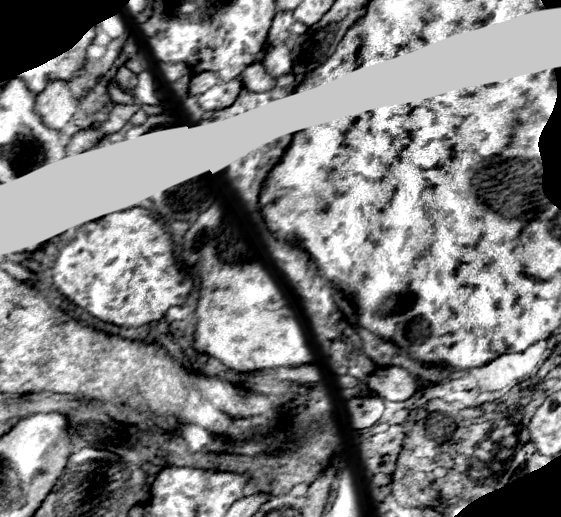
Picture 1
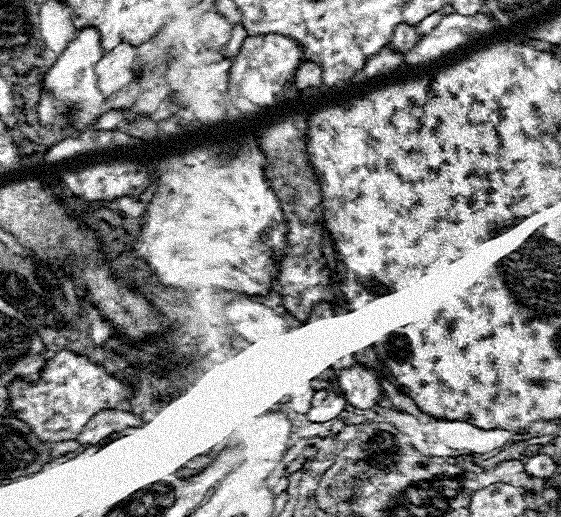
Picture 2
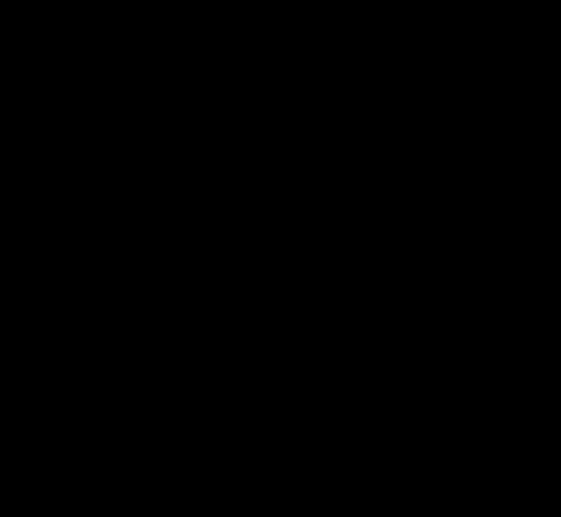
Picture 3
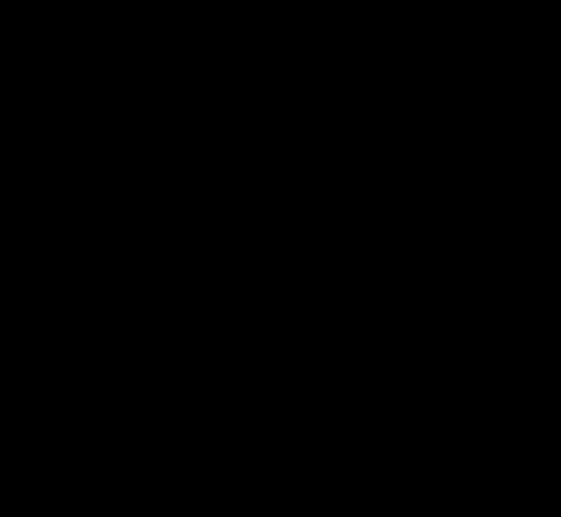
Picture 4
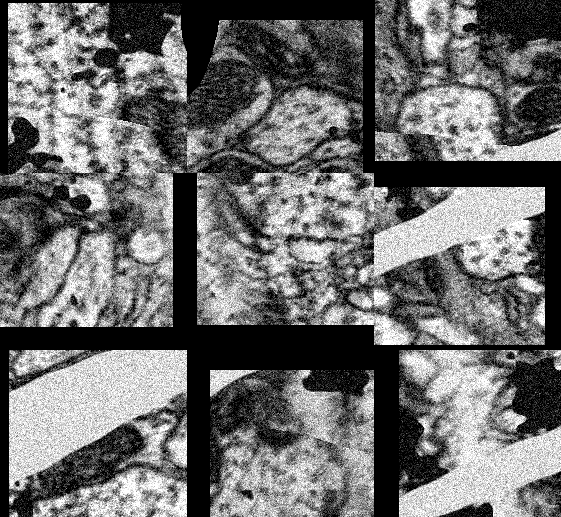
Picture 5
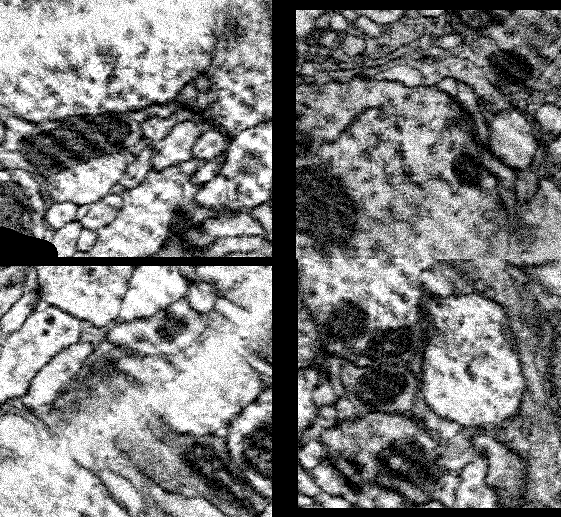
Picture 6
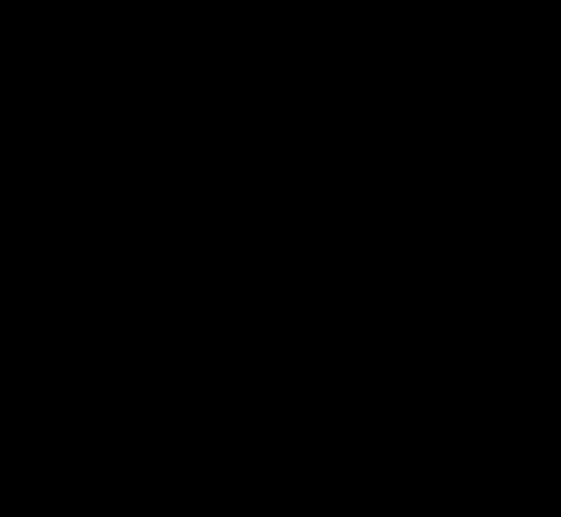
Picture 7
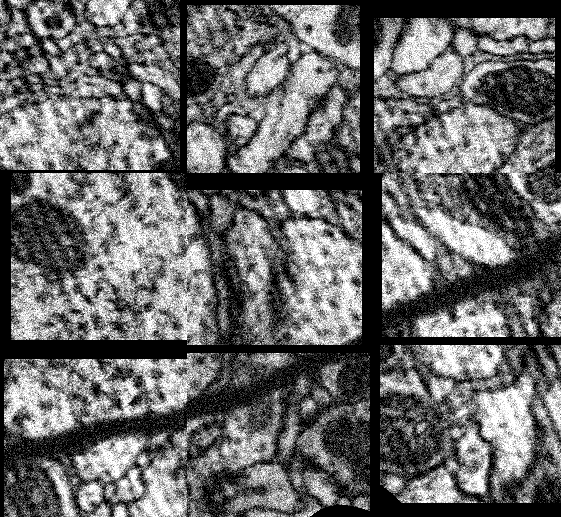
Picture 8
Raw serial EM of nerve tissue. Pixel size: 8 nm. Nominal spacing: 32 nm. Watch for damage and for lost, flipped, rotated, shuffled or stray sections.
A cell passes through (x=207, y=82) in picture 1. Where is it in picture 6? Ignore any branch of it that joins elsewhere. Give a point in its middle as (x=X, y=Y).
(x=206, y=172)

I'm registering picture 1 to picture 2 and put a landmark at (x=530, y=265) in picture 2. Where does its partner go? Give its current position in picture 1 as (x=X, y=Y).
(x=506, y=182)

